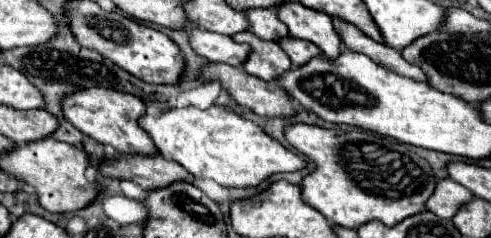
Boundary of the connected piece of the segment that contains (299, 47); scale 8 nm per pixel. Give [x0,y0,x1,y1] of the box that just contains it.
[278,38,322,68]

